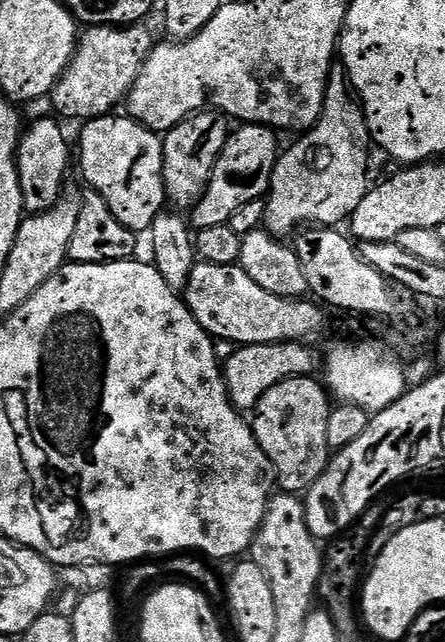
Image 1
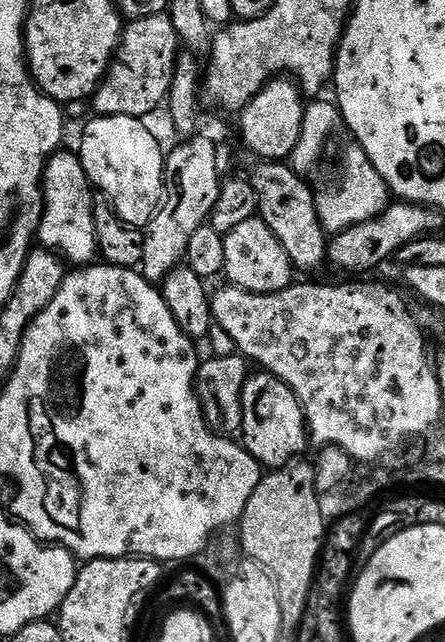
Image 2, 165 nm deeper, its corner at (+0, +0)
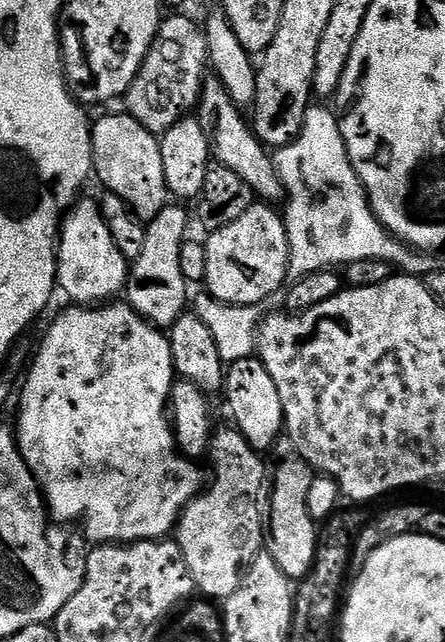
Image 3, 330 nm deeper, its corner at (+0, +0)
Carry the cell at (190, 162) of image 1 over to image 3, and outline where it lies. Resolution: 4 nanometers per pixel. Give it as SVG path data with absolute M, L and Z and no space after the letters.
M176 202L169 203L153 220L147 221L146 246L142 254L131 261L126 285L127 304L143 320L149 320L161 330L171 329L174 321L184 315L190 304L190 285L182 274L182 246L189 235L188 212L184 208L187 207Z

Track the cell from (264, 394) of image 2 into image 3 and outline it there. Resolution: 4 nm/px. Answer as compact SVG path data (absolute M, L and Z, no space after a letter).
M249 358L227 365L222 396L228 399L228 408L232 411L231 423L256 453L267 453L281 439L285 431L282 394L278 394L278 386L274 386L274 378L270 378L261 360Z

